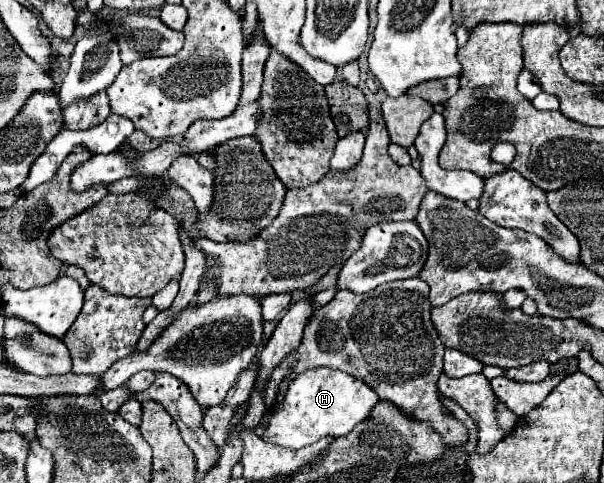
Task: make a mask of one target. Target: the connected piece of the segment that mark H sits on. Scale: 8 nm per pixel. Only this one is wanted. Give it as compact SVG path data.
M311 368L289 382L285 398L277 408L271 410L269 424L263 430L261 438L269 444L277 444L289 450L299 450L303 446L315 444L325 436L339 438L349 434L353 426L363 422L377 402L379 396L369 386L365 386L365 382L359 382L357 378L339 370Z

